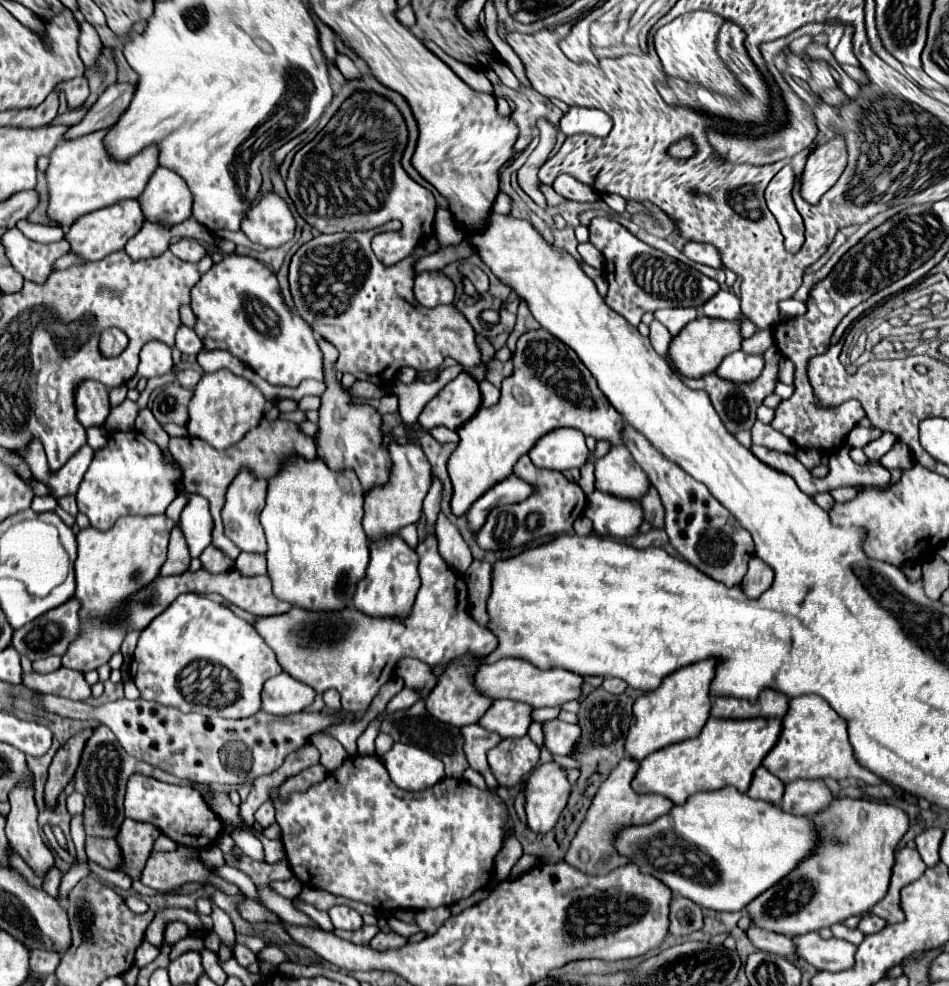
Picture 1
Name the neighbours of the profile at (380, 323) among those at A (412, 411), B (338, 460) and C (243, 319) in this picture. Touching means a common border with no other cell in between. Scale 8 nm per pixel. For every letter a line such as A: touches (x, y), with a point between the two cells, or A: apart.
A: touches (468, 366)
B: touches (334, 348)
C: touches (306, 322)

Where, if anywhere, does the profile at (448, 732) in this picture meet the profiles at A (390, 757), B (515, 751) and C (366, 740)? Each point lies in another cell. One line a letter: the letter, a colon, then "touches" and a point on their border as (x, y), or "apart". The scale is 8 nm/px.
A: touches (426, 752)
B: apart
C: touches (380, 724)

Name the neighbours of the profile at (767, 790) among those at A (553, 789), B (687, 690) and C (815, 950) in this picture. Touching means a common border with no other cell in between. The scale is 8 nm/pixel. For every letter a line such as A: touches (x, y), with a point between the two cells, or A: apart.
A: apart
B: apart
C: apart

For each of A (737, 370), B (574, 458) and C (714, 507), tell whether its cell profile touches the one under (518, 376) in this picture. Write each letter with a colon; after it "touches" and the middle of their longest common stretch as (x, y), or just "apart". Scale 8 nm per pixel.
A: apart
B: touches (556, 429)
C: touches (623, 432)

